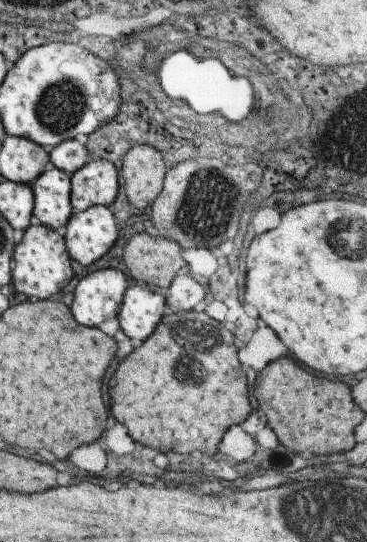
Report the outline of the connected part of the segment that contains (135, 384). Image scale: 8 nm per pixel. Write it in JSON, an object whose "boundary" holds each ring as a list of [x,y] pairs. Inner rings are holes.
{"boundary":[[[204,311],[162,316],[154,333],[126,357],[126,363],[120,363],[110,395],[110,409],[114,417],[128,427],[128,435],[162,453],[202,451],[214,457],[220,452],[218,443],[222,433],[232,425],[244,423],[251,411],[246,373],[238,360],[234,334]],[[176,367],[182,369],[182,375]]]}

